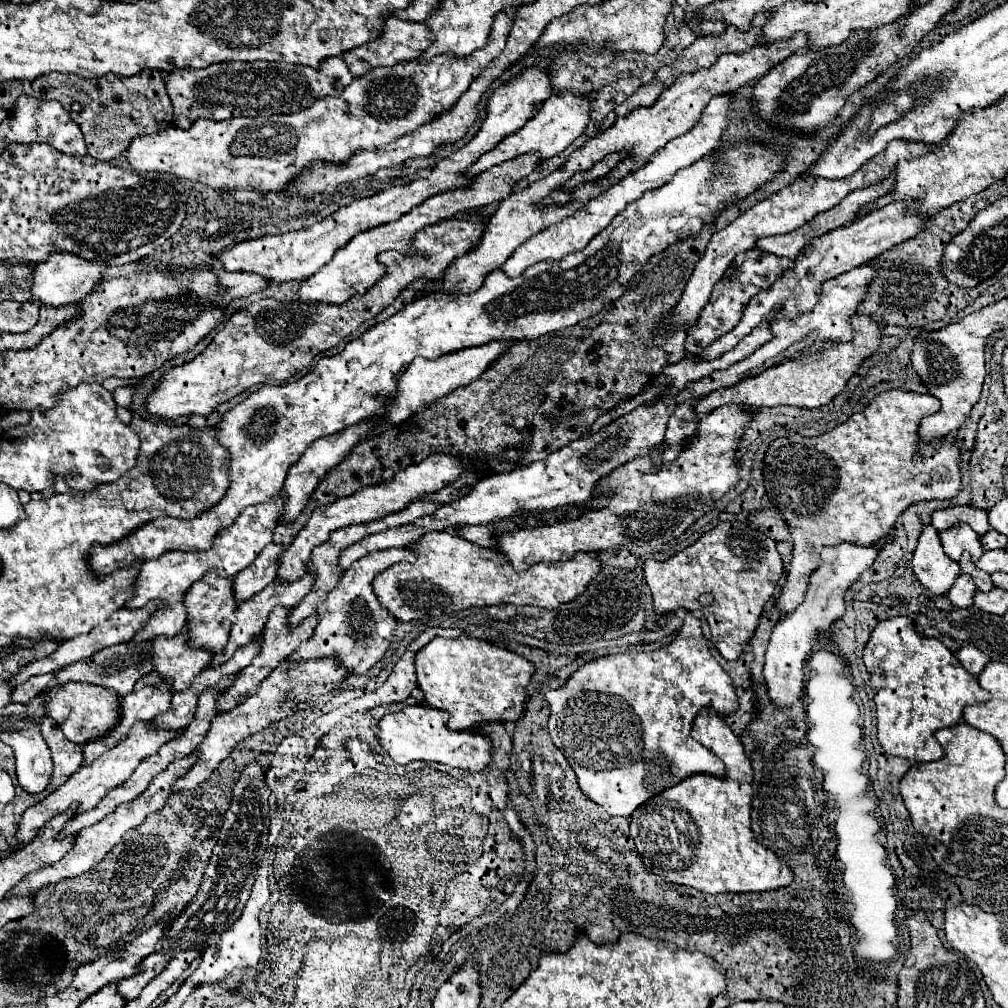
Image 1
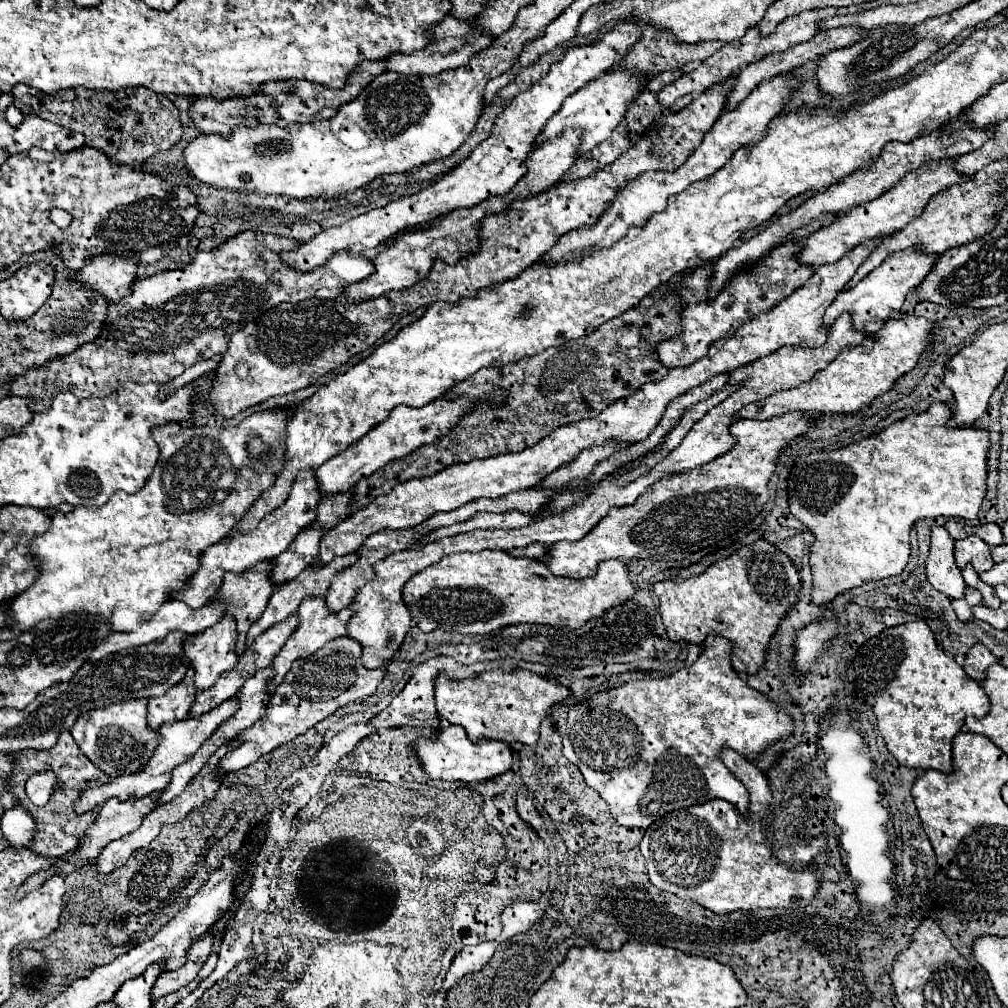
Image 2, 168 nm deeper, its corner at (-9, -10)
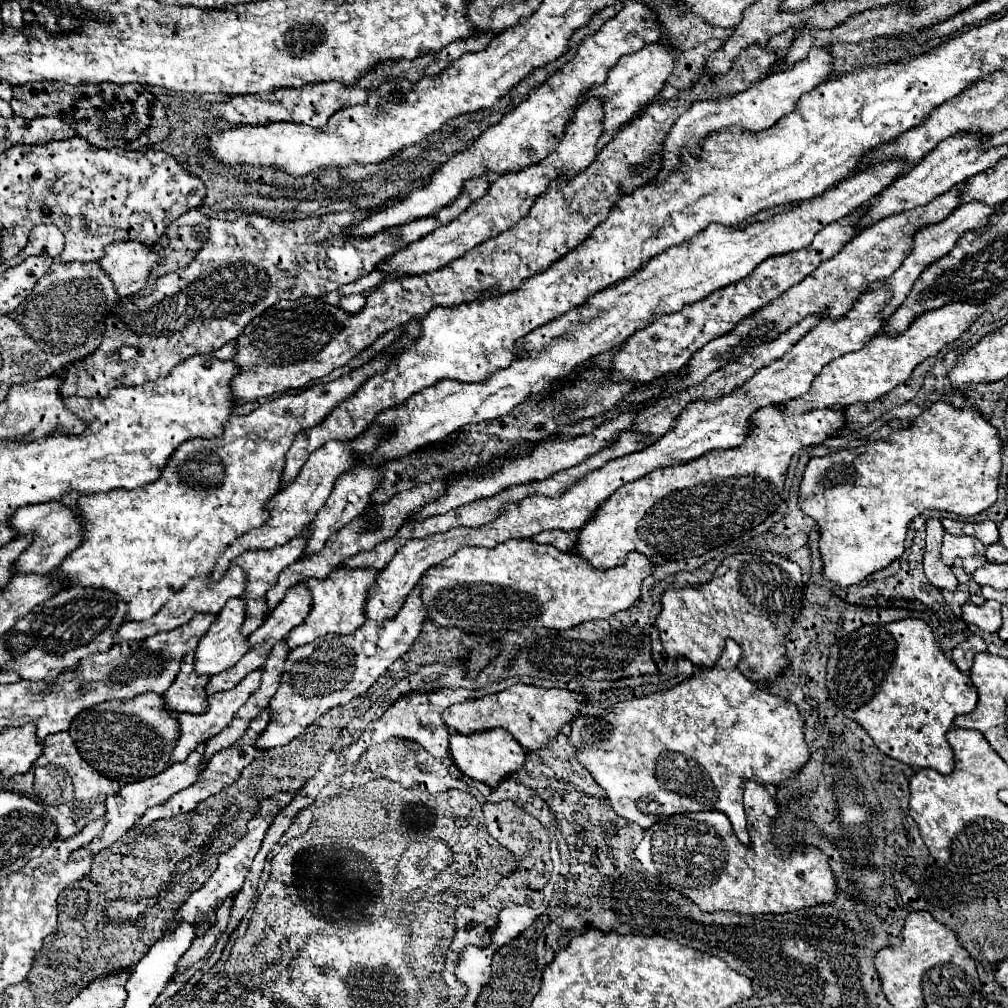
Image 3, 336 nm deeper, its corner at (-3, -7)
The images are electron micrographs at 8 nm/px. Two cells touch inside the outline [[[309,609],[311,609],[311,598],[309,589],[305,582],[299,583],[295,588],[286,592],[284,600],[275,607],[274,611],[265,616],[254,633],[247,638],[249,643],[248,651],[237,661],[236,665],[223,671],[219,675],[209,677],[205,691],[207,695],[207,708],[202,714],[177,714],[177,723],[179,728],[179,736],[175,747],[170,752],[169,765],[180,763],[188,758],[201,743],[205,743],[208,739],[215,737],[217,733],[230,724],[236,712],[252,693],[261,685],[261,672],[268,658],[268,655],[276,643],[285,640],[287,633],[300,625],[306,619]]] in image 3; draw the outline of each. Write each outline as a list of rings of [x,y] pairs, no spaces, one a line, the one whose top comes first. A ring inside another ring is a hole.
[[[299,583],[295,588],[289,589],[288,592],[286,592],[284,600],[275,607],[274,611],[265,616],[264,622],[247,638],[249,648],[246,654],[237,661],[236,665],[230,667],[230,669],[223,671],[219,675],[209,677],[208,684],[205,688],[207,698],[210,698],[210,696],[215,693],[219,693],[219,691],[234,689],[248,673],[263,668],[273,646],[285,640],[287,633],[306,619],[309,609],[311,609],[311,598],[306,583]]]
[[[262,668],[256,669],[256,671],[251,671],[248,673],[234,689],[219,691],[207,698],[207,708],[202,714],[188,714],[179,713],[177,714],[177,723],[179,728],[179,736],[176,741],[175,747],[170,752],[169,765],[174,765],[174,763],[180,763],[188,758],[190,753],[193,753],[201,743],[205,743],[208,739],[215,737],[217,733],[223,731],[223,729],[230,724],[233,717],[236,716],[236,712],[246,701],[252,693],[259,688],[261,685],[261,672]]]

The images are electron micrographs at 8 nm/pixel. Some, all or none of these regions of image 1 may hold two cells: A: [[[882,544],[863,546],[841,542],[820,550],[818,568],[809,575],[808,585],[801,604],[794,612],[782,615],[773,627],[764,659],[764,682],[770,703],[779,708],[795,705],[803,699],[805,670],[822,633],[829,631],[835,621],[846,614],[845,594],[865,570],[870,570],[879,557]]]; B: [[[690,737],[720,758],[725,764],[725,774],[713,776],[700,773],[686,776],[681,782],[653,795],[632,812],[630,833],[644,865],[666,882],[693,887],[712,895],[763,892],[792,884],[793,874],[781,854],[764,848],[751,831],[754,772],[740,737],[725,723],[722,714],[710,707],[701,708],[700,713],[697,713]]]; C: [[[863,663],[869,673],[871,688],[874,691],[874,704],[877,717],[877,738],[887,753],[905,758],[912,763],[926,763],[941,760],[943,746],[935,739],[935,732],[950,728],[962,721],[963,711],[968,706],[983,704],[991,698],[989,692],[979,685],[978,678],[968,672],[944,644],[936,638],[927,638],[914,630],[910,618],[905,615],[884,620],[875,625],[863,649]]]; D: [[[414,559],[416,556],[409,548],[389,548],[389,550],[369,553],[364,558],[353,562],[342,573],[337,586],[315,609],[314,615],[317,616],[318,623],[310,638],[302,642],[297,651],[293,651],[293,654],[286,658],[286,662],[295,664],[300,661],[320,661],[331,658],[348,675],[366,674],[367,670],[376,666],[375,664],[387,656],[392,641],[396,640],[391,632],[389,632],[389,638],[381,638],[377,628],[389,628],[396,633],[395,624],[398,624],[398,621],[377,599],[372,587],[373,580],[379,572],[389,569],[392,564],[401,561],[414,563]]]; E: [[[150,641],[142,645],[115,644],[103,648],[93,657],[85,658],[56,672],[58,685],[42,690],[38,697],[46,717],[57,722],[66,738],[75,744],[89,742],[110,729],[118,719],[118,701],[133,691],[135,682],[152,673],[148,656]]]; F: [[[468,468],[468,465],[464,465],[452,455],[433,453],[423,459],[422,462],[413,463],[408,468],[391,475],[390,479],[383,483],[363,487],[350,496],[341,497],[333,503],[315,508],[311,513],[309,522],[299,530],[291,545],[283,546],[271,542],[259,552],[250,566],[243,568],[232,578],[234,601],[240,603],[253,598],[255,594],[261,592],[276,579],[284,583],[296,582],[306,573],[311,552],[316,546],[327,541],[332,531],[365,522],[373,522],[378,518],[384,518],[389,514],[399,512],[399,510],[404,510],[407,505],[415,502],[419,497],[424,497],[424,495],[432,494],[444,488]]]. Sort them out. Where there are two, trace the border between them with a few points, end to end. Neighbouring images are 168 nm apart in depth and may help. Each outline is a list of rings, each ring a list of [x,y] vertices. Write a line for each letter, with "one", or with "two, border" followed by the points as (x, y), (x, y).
A: one
B: one
C: one
D: one
E: two, border (58, 683), (66, 681), (92, 683), (116, 692), (120, 696)
F: two, border (285, 546), (277, 558), (276, 578)

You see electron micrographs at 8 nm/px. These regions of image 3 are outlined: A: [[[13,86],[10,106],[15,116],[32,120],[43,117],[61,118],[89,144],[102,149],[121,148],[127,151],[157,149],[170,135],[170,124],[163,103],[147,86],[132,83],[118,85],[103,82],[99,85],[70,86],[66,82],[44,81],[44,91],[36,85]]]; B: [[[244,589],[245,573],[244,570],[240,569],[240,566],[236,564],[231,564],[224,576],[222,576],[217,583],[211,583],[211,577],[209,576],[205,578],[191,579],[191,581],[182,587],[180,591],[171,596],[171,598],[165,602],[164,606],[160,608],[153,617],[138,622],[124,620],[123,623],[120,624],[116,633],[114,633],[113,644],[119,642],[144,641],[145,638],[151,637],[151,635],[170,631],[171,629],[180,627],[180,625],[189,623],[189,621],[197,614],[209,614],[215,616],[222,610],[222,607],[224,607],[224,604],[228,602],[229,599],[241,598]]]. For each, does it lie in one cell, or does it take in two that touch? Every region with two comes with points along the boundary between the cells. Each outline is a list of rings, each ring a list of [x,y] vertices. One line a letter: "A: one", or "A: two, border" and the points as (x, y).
A: one
B: one

